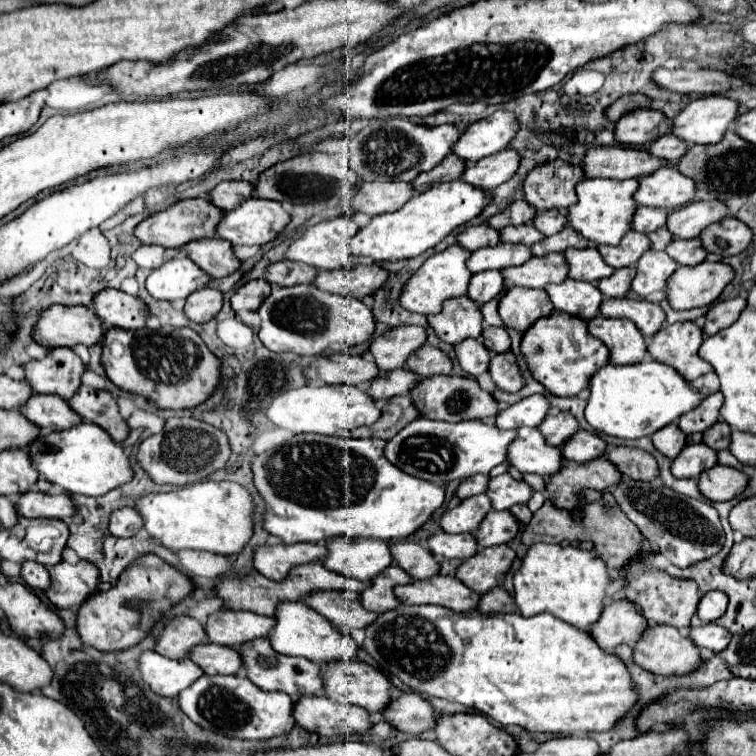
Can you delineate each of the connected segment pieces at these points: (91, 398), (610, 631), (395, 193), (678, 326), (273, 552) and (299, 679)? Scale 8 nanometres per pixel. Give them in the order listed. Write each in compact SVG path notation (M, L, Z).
M87 385L69 399L69 405L85 419L103 427L115 443L123 443L129 435L129 425L117 409L117 399L109 391L97 391Z
M621 599L621 601L613 601L603 609L603 615L591 627L591 633L601 649L613 651L621 643L633 647L635 641L639 641L639 635L647 627L649 623L639 611L639 607L627 599Z
M363 183L349 199L357 213L381 215L401 209L413 197L413 183Z
M695 321L673 323L663 327L651 341L649 353L671 367L675 367L687 381L693 381L713 367L699 357L699 347L703 343L701 327Z
M295 543L295 545L263 545L255 549L253 563L259 573L273 581L283 581L291 567L301 563L321 561L327 549L323 543Z
M267 639L249 641L241 645L237 651L243 655L247 679L265 691L281 691L287 695L295 695L297 699L303 695L319 695L319 691L323 691L323 673L321 673L323 667L319 663L313 663L305 657L281 655L269 645Z

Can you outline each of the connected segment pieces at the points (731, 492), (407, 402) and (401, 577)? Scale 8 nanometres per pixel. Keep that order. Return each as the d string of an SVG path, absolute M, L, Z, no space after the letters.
M715 465L709 471L701 473L699 477L699 491L709 501L731 501L733 497L741 495L747 487L749 477L733 467Z
M397 395L393 397L385 409L379 421L375 421L369 427L359 427L351 433L339 433L345 437L379 437L379 439L391 439L393 435L399 433L399 429L403 429L407 423L411 423L413 419L417 419L417 407L413 405L413 399L409 395Z
M389 565L385 571L381 571L375 579L373 579L373 587L363 591L363 607L367 611L373 613L387 613L389 609L395 609L397 605L401 605L401 601L395 597L393 587L397 585L407 585L409 581L413 581L413 577L409 577L409 573L405 573L399 565Z

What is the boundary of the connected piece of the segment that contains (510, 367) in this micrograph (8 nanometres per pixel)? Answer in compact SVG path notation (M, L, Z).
M511 351L493 355L491 365L489 365L489 373L491 373L495 385L503 391L515 393L525 385L519 363L517 363L517 357Z

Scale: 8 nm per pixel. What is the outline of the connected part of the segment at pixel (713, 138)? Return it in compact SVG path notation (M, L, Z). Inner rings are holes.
M705 95L691 101L673 119L673 135L697 145L717 143L727 125L739 117L739 105L723 95Z

